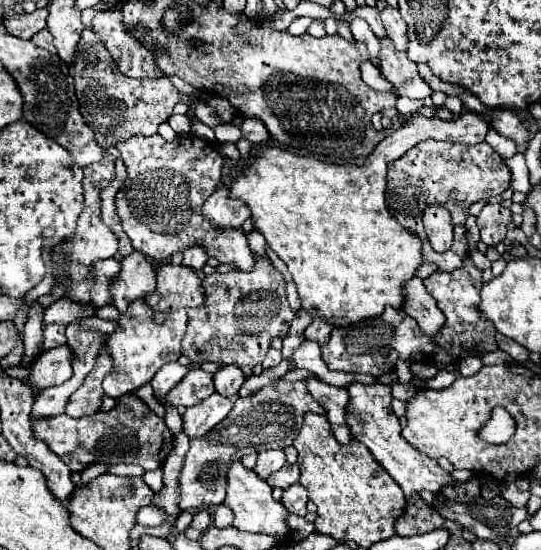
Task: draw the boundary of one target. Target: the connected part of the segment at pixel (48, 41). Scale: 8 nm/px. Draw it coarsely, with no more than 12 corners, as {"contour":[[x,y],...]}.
{"contour":[[46,30],[36,32],[32,42],[54,54],[52,36]]}

